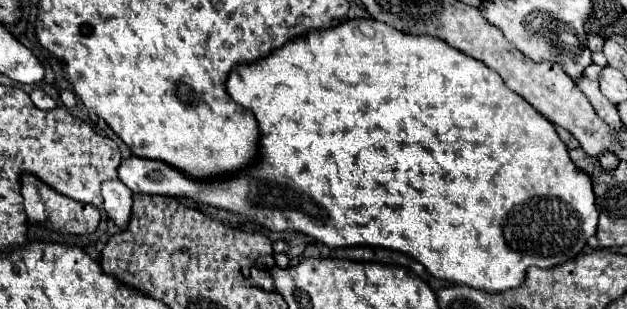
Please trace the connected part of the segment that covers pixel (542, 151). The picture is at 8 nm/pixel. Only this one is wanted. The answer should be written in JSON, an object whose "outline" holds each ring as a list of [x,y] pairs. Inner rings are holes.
{"outline":[[[372,18],[346,20],[328,30],[310,30],[304,38],[296,42],[286,42],[280,50],[268,54],[260,62],[234,66],[226,80],[228,96],[254,114],[260,130],[258,156],[246,168],[240,168],[228,176],[216,176],[212,180],[196,180],[176,166],[170,166],[162,160],[148,160],[130,156],[120,168],[120,180],[138,194],[162,194],[174,198],[186,198],[196,204],[208,204],[238,216],[246,216],[252,222],[264,226],[270,232],[302,232],[320,240],[330,248],[344,246],[380,246],[396,250],[418,260],[434,278],[448,280],[452,284],[472,286],[484,292],[504,292],[508,288],[520,286],[524,274],[530,266],[552,268],[564,264],[580,254],[586,246],[586,240],[596,232],[598,210],[594,204],[594,192],[590,178],[576,168],[570,160],[564,142],[558,138],[552,122],[538,114],[522,96],[504,86],[500,76],[490,70],[486,64],[454,50],[440,38],[432,36],[408,36],[396,28],[376,22]]]}

